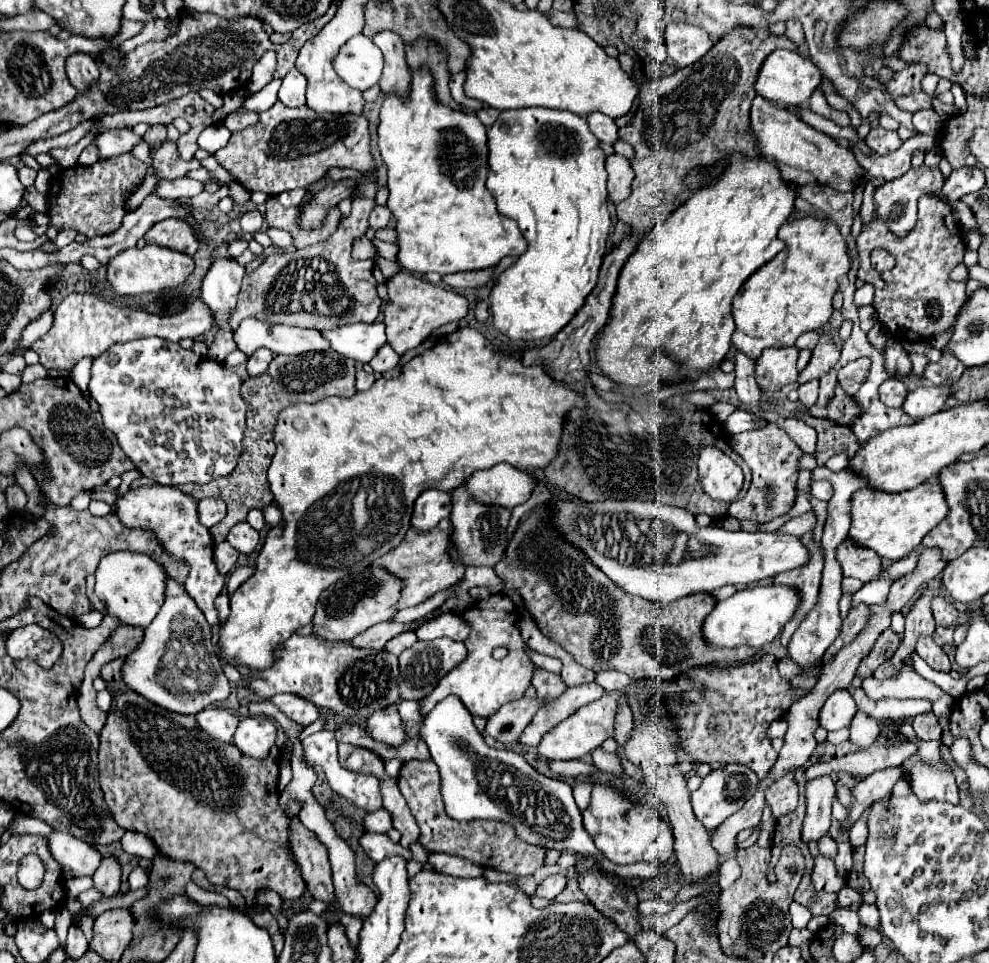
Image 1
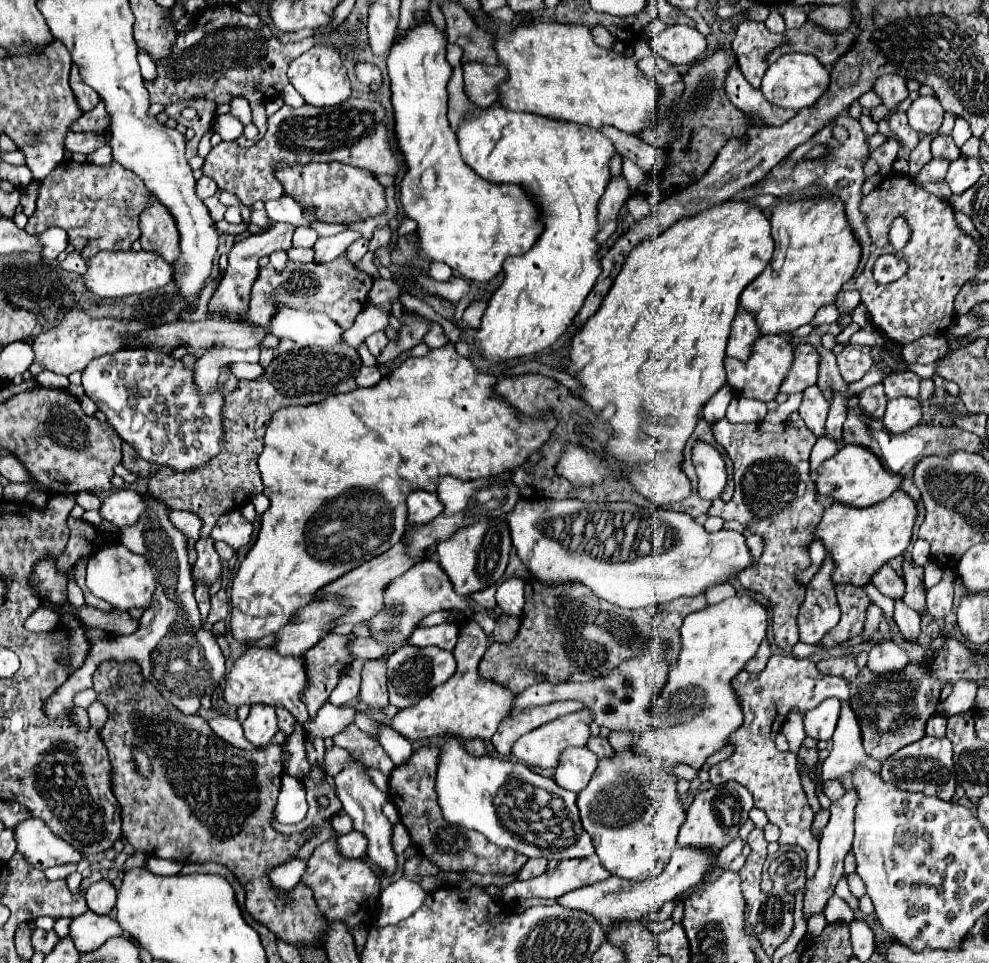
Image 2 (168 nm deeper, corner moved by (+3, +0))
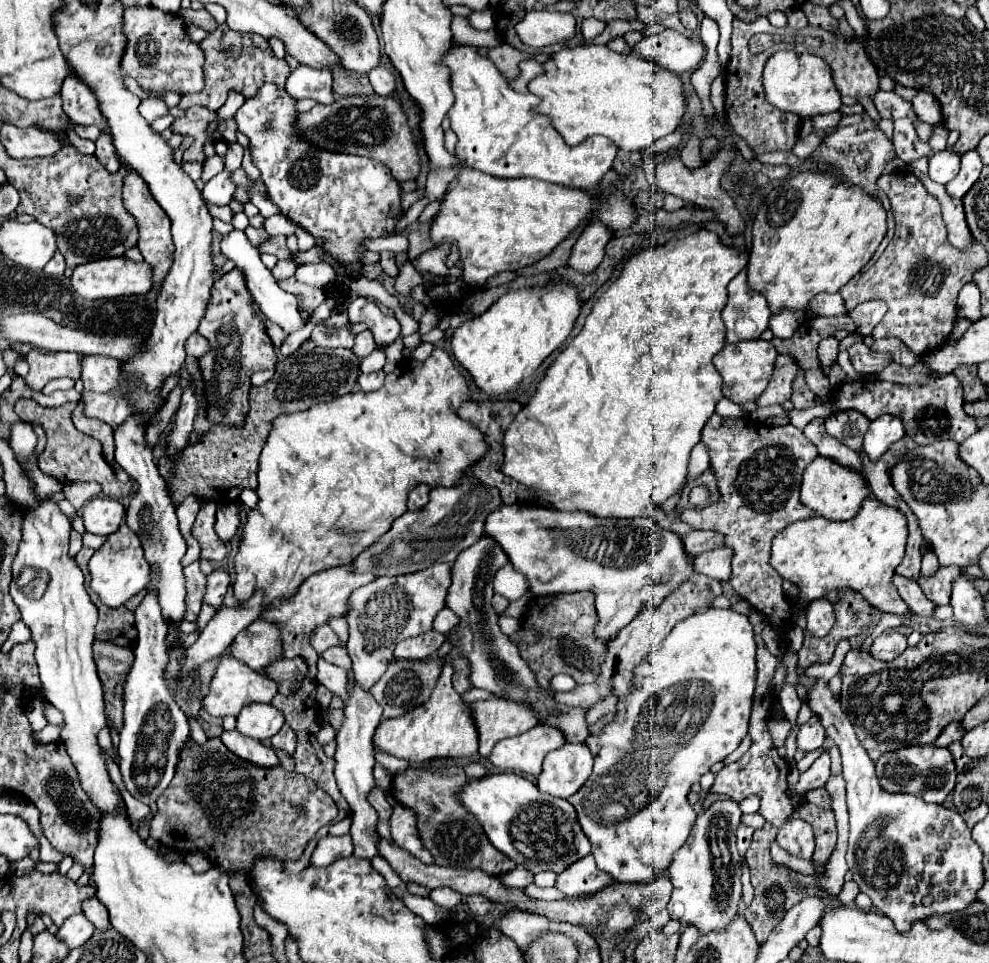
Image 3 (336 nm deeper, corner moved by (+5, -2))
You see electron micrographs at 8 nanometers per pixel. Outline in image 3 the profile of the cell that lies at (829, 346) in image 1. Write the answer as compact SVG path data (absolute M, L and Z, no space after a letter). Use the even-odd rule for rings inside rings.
M780 355L776 359L776 369L768 383L768 389L756 399L756 403L764 407L764 405L782 405L784 401L788 401L792 397L794 379L800 371L802 367L792 355Z

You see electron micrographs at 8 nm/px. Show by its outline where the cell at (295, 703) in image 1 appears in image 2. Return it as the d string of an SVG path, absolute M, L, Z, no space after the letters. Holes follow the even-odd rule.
M282 707L276 709L276 715L278 715L278 727L280 727L280 731L282 731L286 737L290 737L290 735L294 733L294 723L296 723L296 719L292 717L290 711L284 711Z

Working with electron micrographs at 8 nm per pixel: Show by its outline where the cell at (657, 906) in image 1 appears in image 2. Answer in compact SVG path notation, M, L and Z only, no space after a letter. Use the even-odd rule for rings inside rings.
M674 901L666 902L659 909L659 911L658 911L659 913L648 915L648 920L649 921L659 921L659 922L667 920L668 918L671 917L671 914L673 912L674 906L675 906Z

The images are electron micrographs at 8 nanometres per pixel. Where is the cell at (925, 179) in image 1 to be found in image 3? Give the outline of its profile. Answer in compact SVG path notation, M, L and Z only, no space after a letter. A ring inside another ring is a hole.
M938 151L928 157L928 175L932 181L946 185L960 171L960 155L952 151Z

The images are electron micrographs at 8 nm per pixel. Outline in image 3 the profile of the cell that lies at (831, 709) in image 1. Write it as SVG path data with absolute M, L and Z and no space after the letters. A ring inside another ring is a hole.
M812 715L810 721L800 727L800 733L798 733L798 749L802 749L802 751L818 749L818 747L822 747L824 739L826 739L826 731L822 729L822 723L818 721L818 717Z

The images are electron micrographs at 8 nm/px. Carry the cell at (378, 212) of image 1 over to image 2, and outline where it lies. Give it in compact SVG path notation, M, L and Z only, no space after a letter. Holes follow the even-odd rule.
M384 227L384 229L378 229L378 231L372 235L368 247L370 247L370 251L376 251L376 249L380 249L380 247L386 247L388 243L390 243L390 227Z

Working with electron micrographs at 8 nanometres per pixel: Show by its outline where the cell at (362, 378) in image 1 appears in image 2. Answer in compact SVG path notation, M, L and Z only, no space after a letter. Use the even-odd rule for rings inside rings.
M376 365L374 367L362 367L358 377L356 377L356 383L360 387L374 387L380 379L382 379L382 373L380 373L380 369Z

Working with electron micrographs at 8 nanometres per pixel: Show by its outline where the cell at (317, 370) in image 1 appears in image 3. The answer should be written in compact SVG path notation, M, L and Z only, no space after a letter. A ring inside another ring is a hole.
M302 347L288 359L278 361L274 367L274 377L262 387L250 389L250 411L246 415L244 427L230 427L224 423L212 425L200 443L188 445L178 457L162 457L158 463L160 475L170 487L174 505L178 507L188 495L202 501L214 501L226 505L238 501L242 489L256 489L256 469L258 455L266 443L272 421L282 413L306 411L316 403L332 401L346 393L358 391L360 359L352 349L328 349L328 347Z

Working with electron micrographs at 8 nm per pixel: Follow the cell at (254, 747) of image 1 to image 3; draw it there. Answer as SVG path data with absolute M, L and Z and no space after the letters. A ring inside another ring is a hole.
M250 703L238 715L236 729L242 735L252 737L256 741L266 741L274 737L282 725L284 725L284 717L276 707L266 703Z

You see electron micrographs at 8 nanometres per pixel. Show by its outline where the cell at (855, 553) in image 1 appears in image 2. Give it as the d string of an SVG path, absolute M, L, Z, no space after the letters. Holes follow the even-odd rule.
M884 565L884 567L874 575L872 585L876 585L884 595L894 597L894 599L902 599L904 593L906 593L904 579L902 579L890 565Z

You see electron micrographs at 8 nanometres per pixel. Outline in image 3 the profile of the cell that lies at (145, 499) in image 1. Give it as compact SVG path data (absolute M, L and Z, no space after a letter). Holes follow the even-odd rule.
M94 497L84 505L82 511L84 527L96 535L110 535L118 525L126 519L126 509L120 505L118 499L108 497Z

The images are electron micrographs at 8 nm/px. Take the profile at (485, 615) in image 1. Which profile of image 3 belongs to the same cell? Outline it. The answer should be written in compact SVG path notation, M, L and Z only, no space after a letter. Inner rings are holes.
M446 663L442 675L432 691L430 699L418 709L410 709L402 717L384 719L374 735L374 745L394 757L406 761L428 761L434 757L470 757L478 751L478 729L474 729L474 717L470 717L470 707L452 687L454 667Z

